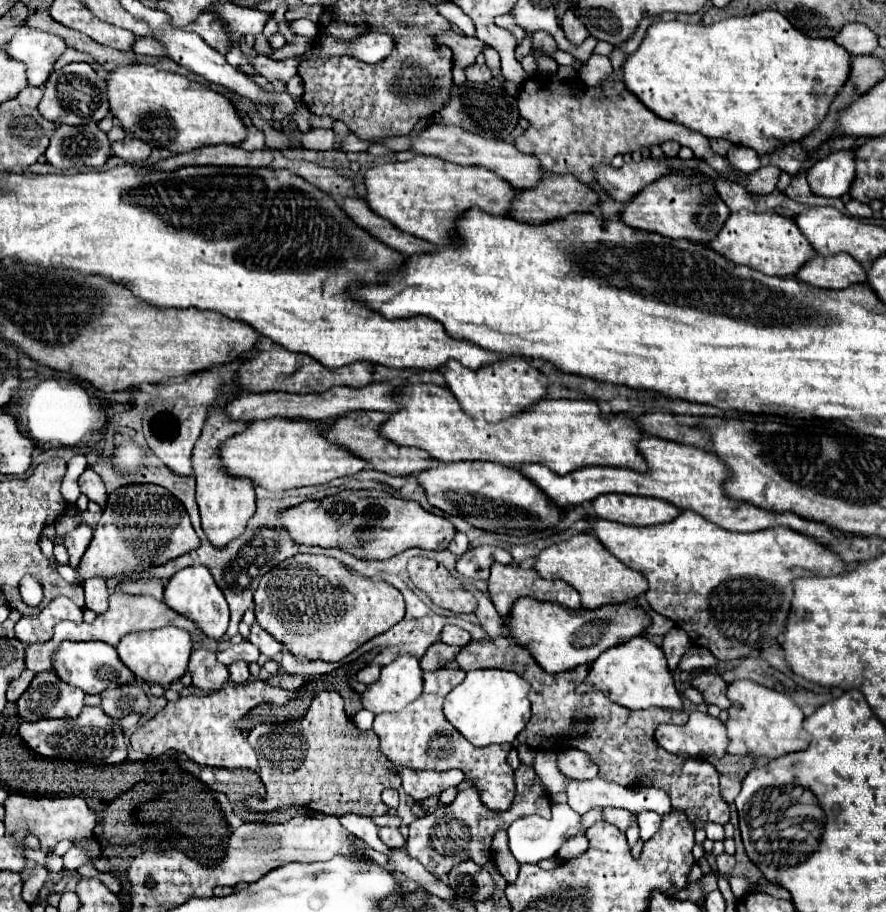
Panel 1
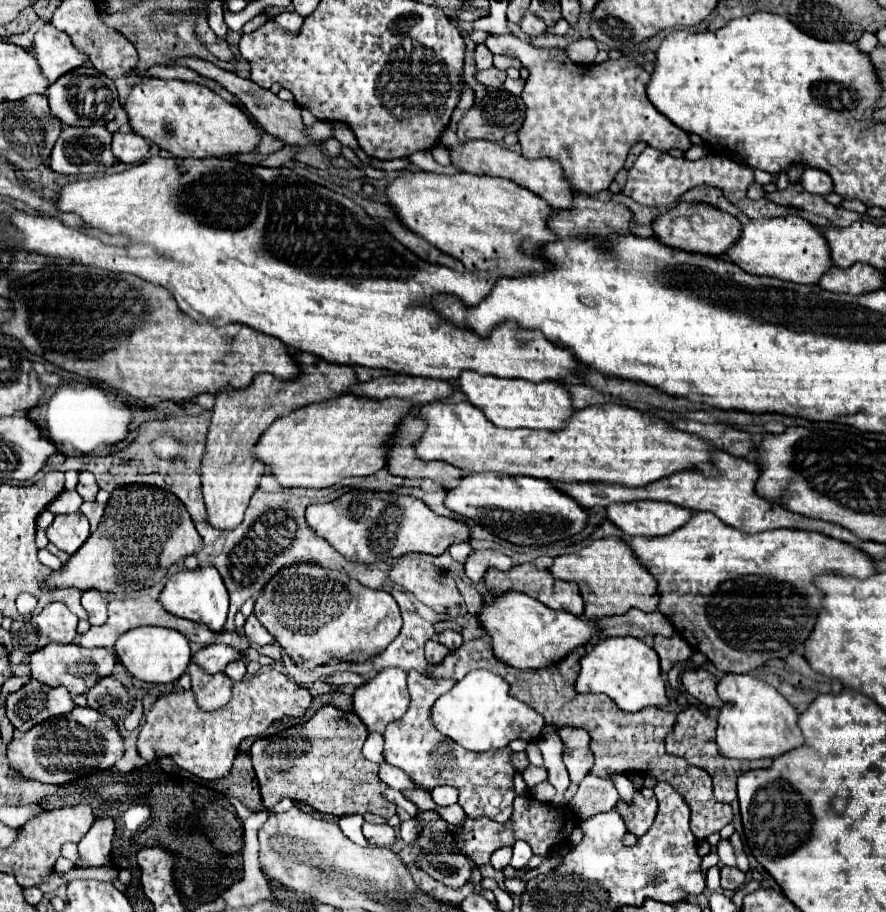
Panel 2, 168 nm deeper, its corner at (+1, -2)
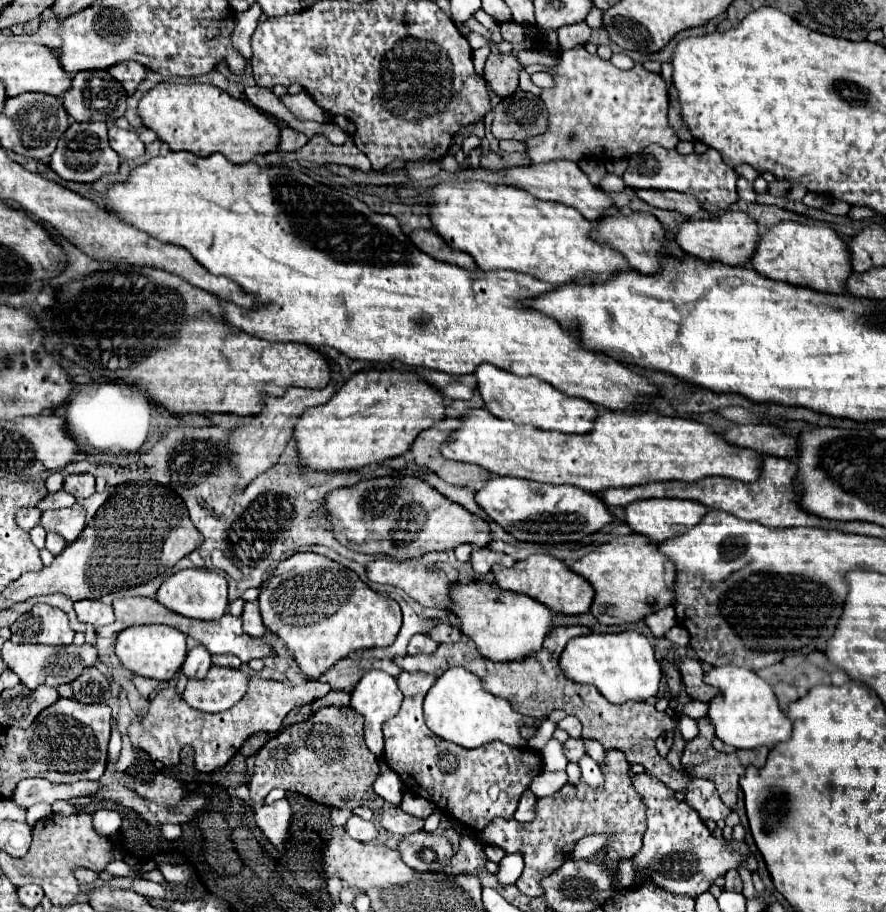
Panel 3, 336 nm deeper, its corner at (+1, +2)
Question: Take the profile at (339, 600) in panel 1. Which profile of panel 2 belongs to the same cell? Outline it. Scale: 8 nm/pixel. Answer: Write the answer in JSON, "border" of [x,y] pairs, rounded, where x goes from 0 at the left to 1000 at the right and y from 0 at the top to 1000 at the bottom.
{"border":[[[335,617],[319,622],[290,655],[288,674],[342,736],[351,736],[371,725],[410,727],[416,720],[435,714],[435,709],[453,692],[453,670],[448,666],[448,659],[437,648],[421,648],[405,637],[394,635],[389,626],[367,624],[356,617]]]}

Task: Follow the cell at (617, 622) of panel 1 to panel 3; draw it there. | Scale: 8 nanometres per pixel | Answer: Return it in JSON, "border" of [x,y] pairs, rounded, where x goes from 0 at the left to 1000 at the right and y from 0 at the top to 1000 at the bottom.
{"border":[[[511,639],[509,657],[514,661],[511,672],[520,681],[520,692],[532,698],[541,716],[554,725],[588,725],[602,716],[608,716],[615,698],[624,690],[624,670],[613,661],[565,646],[559,639]]]}

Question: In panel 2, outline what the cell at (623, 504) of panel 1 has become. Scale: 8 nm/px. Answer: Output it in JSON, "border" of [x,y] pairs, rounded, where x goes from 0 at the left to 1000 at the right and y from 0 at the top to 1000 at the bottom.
{"border":[[[714,549],[692,552],[685,556],[685,567],[708,589],[748,589],[771,578],[782,560],[757,552]]]}

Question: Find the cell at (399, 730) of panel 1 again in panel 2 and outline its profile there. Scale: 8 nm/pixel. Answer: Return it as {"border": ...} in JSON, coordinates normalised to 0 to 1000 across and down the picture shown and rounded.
{"border":[[[462,736],[459,738],[459,755],[464,762],[464,771],[459,782],[450,788],[439,793],[435,799],[435,823],[432,830],[439,839],[450,841],[457,845],[473,863],[491,865],[493,861],[509,861],[518,867],[518,883],[525,887],[527,896],[552,896],[561,902],[574,900],[579,891],[579,852],[584,843],[577,837],[577,821],[565,819],[547,826],[532,826],[520,817],[507,813],[507,808],[498,806],[484,793],[484,780],[493,764],[505,760],[514,747],[509,745],[484,745],[477,738]]]}

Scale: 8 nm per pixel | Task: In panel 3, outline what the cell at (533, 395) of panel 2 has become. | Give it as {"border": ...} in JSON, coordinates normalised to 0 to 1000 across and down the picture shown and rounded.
{"border":[[[550,398],[541,400],[534,411],[538,416],[538,429],[545,435],[547,448],[563,459],[577,459],[584,466],[599,466],[606,470],[633,475],[665,475],[669,470],[669,459],[674,457],[674,451],[665,440],[635,433],[608,413],[584,413]]]}

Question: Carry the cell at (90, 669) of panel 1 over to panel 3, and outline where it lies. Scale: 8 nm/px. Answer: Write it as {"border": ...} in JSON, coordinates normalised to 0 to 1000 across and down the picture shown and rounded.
{"border":[[[6,703],[1,718],[6,727],[12,731],[15,738],[21,740],[24,749],[33,755],[42,755],[44,751],[58,751],[67,753],[71,749],[80,749],[80,745],[87,745],[94,734],[107,729],[112,725],[112,714],[107,707],[71,707],[71,709],[53,709],[53,707],[17,707],[12,703]]]}

